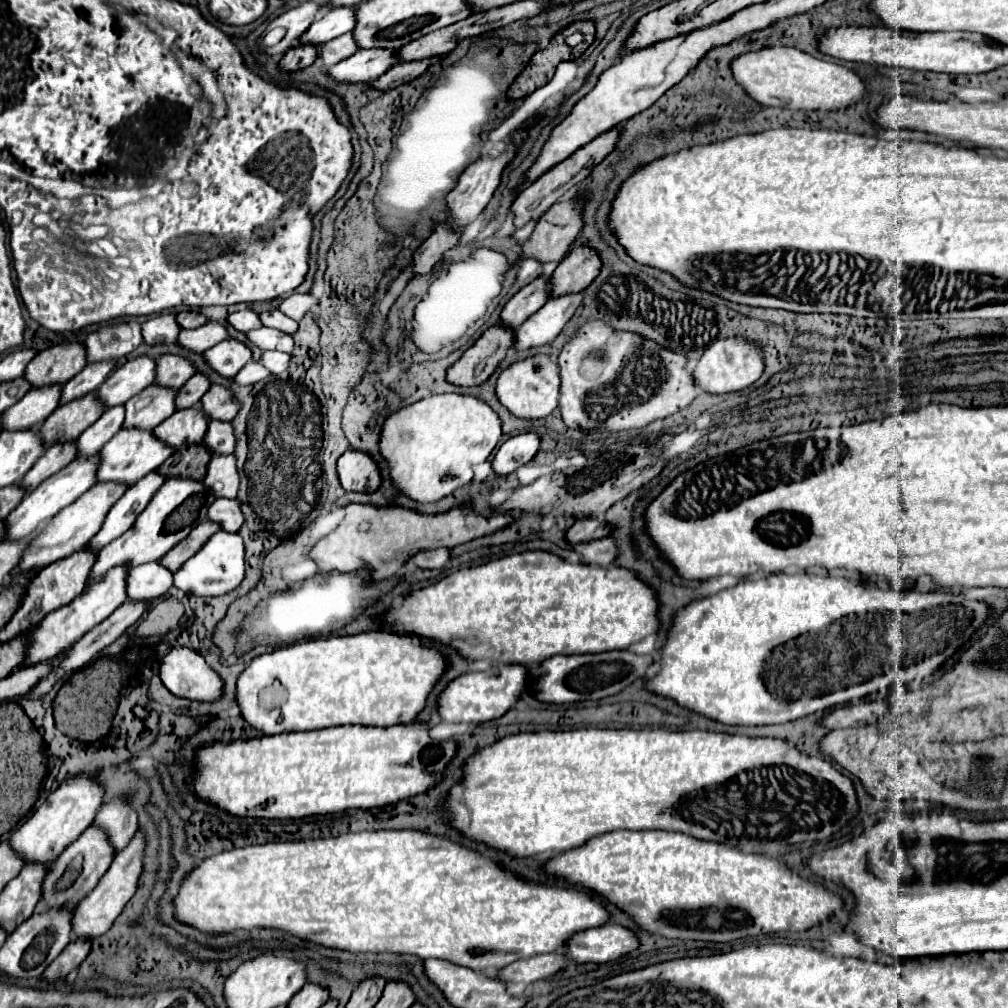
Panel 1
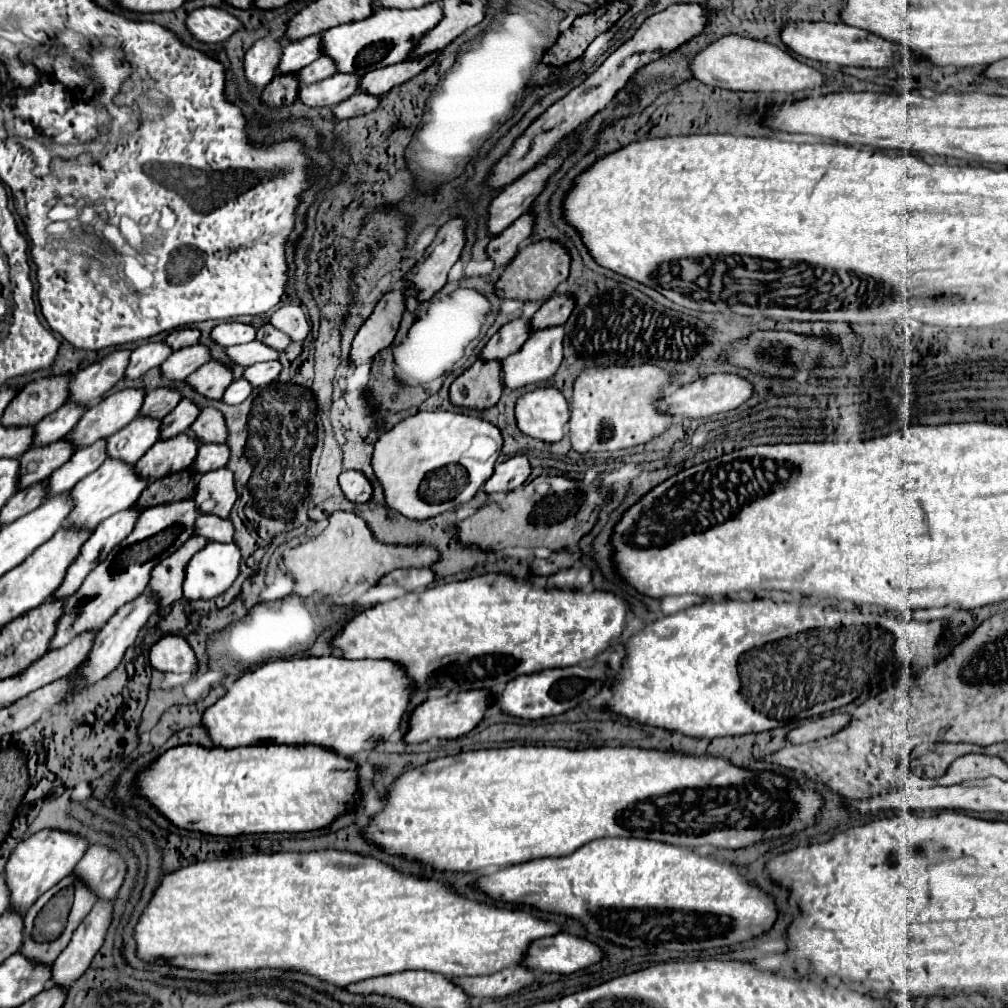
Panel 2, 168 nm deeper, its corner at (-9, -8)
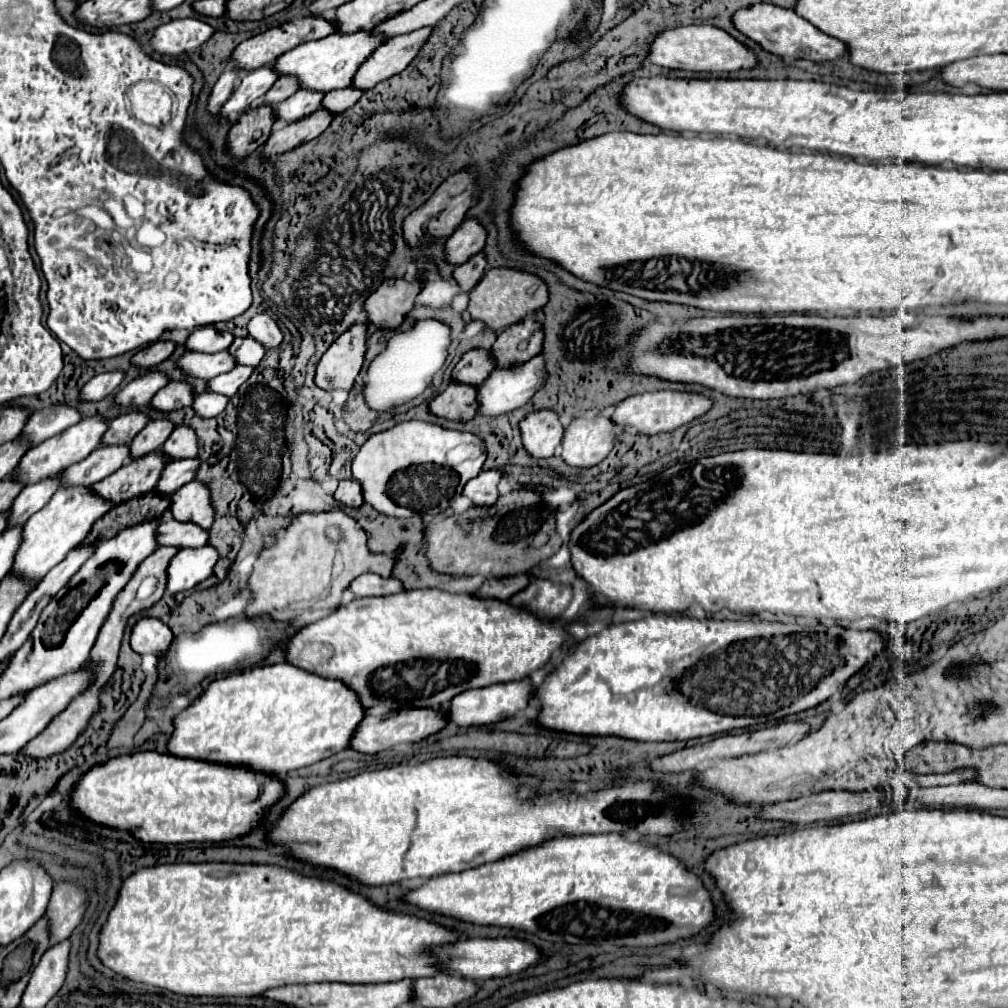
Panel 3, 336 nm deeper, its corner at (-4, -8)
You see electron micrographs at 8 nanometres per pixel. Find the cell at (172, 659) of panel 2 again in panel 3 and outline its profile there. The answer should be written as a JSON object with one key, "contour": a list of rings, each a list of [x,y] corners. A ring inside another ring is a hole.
{"contour":[[[142,618],[132,630],[130,646],[138,654],[154,654],[156,658],[164,658],[170,650],[172,640],[172,630],[162,620]]]}

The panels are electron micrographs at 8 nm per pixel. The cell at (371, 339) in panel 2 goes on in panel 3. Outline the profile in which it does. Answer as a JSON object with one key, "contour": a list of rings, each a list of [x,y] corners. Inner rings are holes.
{"contour":[[[358,322],[348,328],[336,342],[326,350],[316,368],[316,384],[324,390],[352,388],[366,354],[368,322]]]}

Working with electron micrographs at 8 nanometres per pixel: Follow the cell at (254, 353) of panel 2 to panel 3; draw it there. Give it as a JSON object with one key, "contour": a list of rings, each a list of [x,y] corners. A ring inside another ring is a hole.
{"contour":[[[186,352],[180,360],[178,360],[180,368],[184,370],[184,374],[192,376],[192,378],[214,378],[218,374],[224,374],[228,370],[232,370],[236,366],[236,358],[228,352],[216,352],[216,354],[202,354],[202,352]]]}

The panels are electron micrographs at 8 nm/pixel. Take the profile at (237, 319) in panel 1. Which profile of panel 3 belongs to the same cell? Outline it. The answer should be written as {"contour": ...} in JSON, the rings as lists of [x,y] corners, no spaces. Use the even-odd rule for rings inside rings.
{"contour":[[[204,326],[198,328],[190,334],[186,346],[192,352],[206,352],[206,354],[214,354],[220,350],[230,348],[230,344],[234,342],[234,334],[232,332],[220,332],[212,326]]]}

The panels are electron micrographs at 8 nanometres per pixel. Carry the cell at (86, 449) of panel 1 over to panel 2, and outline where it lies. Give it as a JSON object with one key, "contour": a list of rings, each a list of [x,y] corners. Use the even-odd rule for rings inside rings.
{"contour":[[[105,440],[95,442],[89,448],[77,450],[73,454],[73,458],[69,458],[59,470],[55,470],[49,476],[45,500],[55,498],[57,494],[63,494],[63,492],[71,490],[81,478],[85,478],[87,474],[97,470],[105,462],[105,458],[107,458],[107,454],[105,454]]]}

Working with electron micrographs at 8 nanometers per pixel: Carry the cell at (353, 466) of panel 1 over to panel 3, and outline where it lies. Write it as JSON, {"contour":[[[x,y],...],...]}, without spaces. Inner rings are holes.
{"contour":[[[340,480],[338,490],[334,492],[334,498],[346,506],[360,506],[364,502],[362,498],[362,488],[356,480]]]}

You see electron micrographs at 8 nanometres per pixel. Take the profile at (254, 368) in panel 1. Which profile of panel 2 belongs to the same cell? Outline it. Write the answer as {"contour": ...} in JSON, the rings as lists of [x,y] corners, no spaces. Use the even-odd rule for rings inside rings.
{"contour":[[[235,380],[227,386],[221,402],[225,404],[241,404],[249,394],[253,392],[253,386],[247,380]]]}

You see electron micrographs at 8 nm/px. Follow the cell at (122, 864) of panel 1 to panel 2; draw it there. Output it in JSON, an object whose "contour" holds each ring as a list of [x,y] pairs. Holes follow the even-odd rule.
{"contour":[[[97,902],[85,916],[85,920],[73,932],[67,948],[53,962],[53,978],[49,978],[49,986],[61,986],[63,990],[67,990],[71,982],[85,974],[93,956],[103,944],[105,932],[111,922],[111,908],[113,902]]]}

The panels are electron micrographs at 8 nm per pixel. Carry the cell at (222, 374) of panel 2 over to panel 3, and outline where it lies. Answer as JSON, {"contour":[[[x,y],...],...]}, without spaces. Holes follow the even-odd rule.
{"contour":[[[172,380],[152,398],[150,404],[156,410],[170,412],[176,408],[192,406],[192,402],[194,402],[194,386],[188,380]]]}

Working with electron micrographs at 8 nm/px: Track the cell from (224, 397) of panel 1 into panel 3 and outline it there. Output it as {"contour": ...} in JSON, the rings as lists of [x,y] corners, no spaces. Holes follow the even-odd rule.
{"contour":[[[176,426],[176,430],[164,442],[162,450],[172,460],[196,458],[198,456],[198,434],[190,426]]]}

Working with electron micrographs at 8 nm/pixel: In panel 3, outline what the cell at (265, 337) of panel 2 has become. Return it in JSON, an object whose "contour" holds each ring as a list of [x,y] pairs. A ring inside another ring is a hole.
{"contour":[[[244,336],[244,338],[236,338],[232,342],[232,346],[228,348],[232,354],[236,354],[236,362],[238,364],[246,364],[246,366],[258,366],[260,360],[266,354],[266,348],[262,342],[258,342],[252,336]]]}

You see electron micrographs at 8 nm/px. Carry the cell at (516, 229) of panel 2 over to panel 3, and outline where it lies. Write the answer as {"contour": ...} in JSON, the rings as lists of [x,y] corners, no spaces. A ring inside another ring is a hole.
{"contour":[[[480,252],[476,256],[472,256],[468,262],[460,264],[456,270],[454,270],[454,278],[458,280],[458,284],[462,286],[462,292],[470,290],[472,286],[476,286],[484,274],[484,268],[486,268],[486,254]]]}

